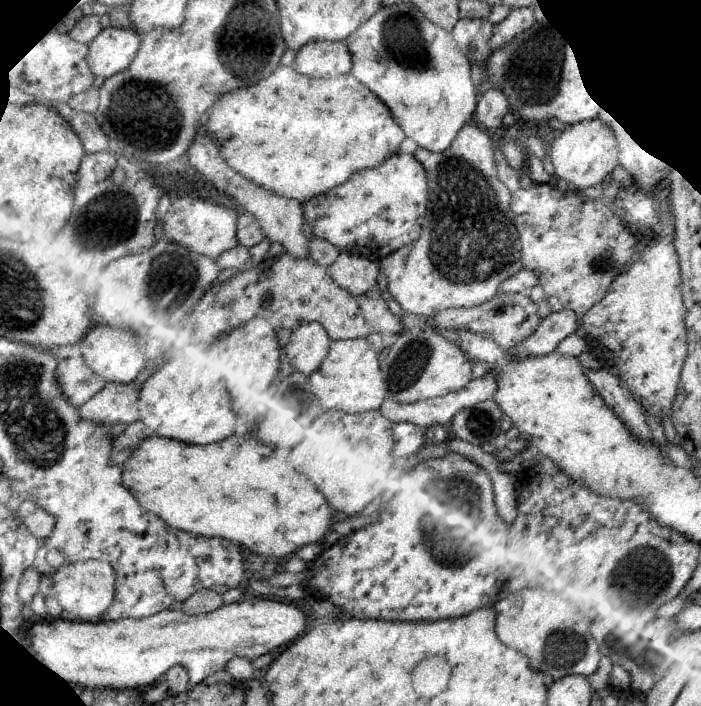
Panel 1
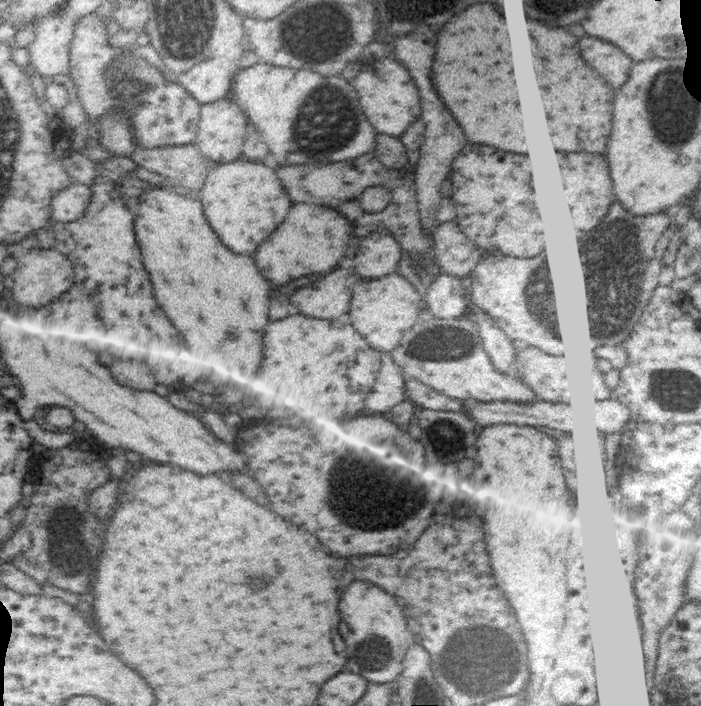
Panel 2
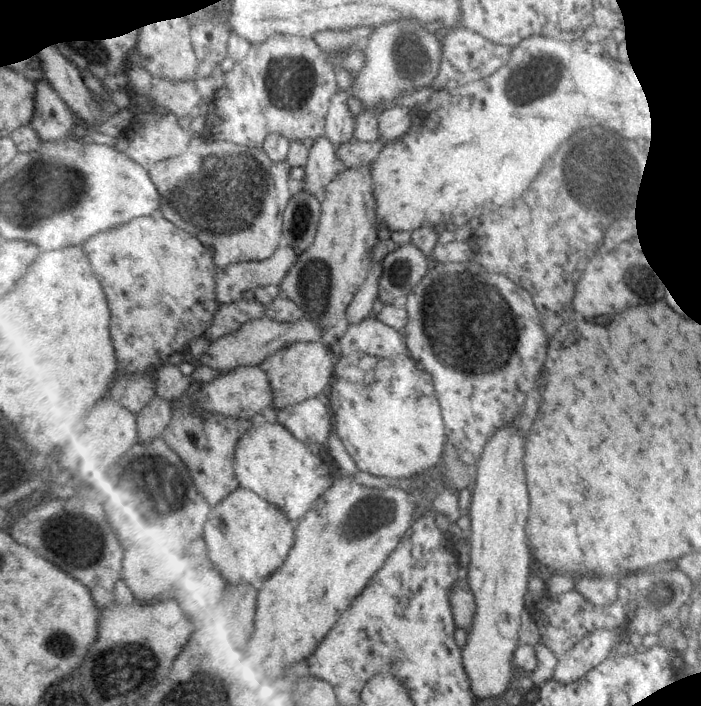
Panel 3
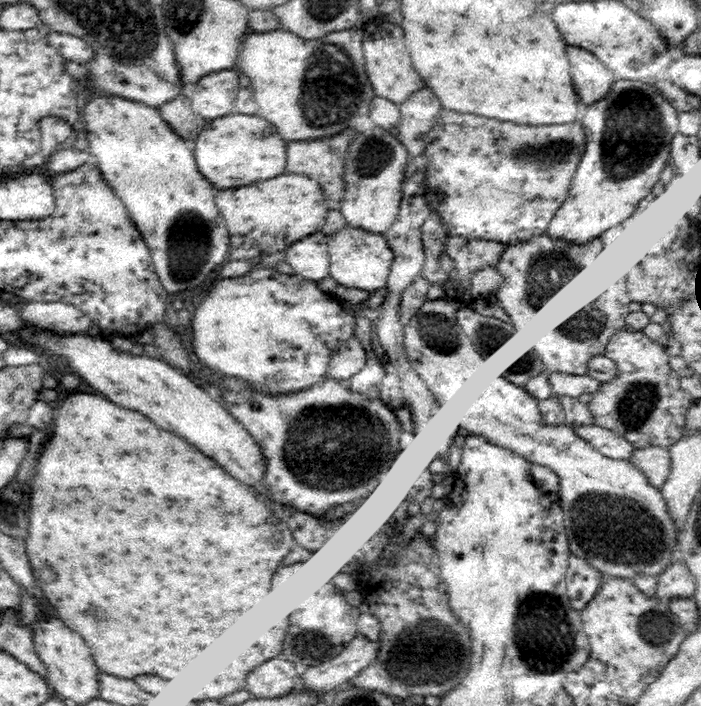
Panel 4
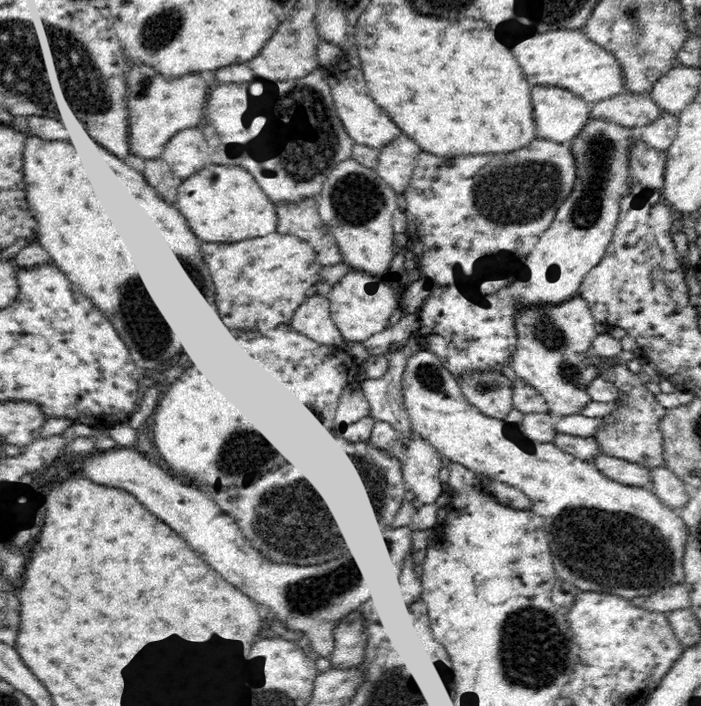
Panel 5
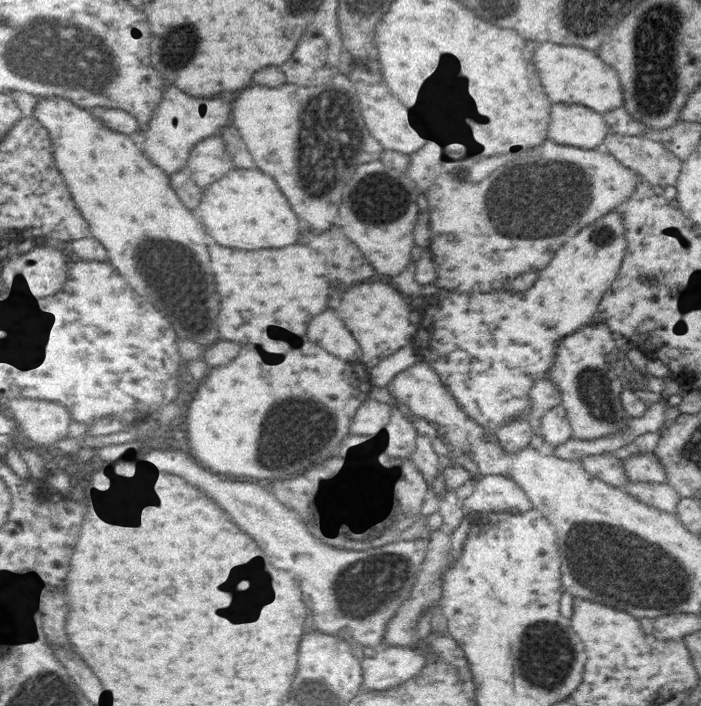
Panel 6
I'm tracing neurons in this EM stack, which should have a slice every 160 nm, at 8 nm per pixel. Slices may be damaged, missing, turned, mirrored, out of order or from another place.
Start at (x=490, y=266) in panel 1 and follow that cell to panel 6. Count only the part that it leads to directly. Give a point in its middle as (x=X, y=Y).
(x=590, y=395)

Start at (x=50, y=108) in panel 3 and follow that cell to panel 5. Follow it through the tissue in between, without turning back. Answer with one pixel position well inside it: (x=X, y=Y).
(x=649, y=167)

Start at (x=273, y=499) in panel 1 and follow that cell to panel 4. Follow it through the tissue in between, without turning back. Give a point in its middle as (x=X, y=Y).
(x=143, y=161)

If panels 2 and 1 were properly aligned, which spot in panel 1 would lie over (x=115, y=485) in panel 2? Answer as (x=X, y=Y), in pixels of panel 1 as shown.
(x=258, y=702)

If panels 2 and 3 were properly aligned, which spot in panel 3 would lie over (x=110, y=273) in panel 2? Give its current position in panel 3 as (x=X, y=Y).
(x=365, y=639)

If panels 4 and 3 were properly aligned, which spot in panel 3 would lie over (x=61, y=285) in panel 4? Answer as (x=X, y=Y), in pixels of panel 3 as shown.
(x=443, y=630)

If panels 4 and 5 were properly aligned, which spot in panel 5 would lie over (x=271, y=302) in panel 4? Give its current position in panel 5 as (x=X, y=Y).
(x=280, y=361)

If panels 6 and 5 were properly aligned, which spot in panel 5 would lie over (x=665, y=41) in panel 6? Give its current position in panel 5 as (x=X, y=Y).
(x=647, y=23)

